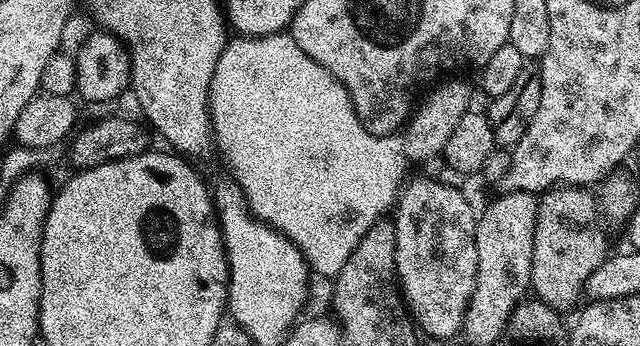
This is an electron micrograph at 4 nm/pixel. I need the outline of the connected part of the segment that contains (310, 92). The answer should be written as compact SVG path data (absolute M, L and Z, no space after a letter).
M289 32L266 34L260 38L232 37L217 60L217 68L213 68L213 80L207 105L211 108L214 149L217 154L219 150L224 164L231 166L230 177L234 178L235 183L241 188L247 207L252 214L261 219L265 225L272 226L274 230L280 230L301 251L312 275L320 274L327 280L334 279L335 275L341 272L341 268L345 268L345 260L353 256L353 248L361 244L361 236L365 236L365 232L369 232L369 228L373 228L373 224L380 221L381 216L386 215L383 213L387 209L390 211L396 205L397 195L408 177L407 166L409 167L402 137L394 134L374 134L366 130L353 108L353 100L347 89L332 74L325 72L325 68L321 68L321 64L317 64L313 56L305 56L305 52L301 52L297 40L293 40Z

